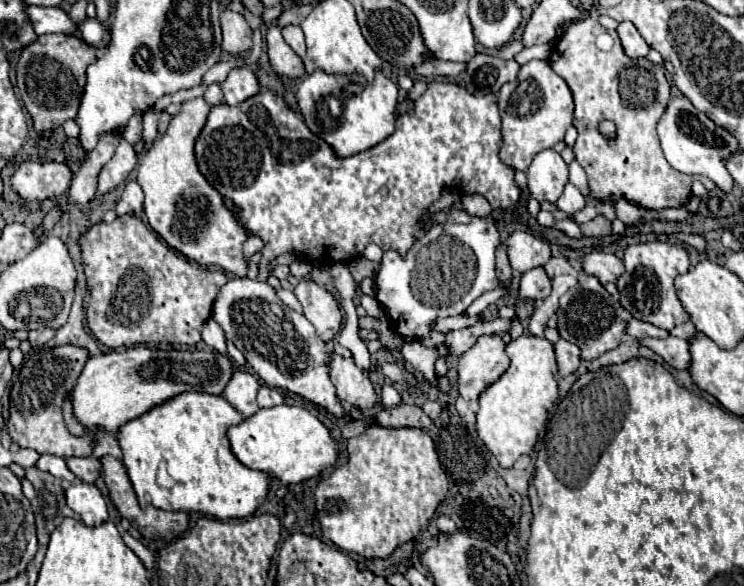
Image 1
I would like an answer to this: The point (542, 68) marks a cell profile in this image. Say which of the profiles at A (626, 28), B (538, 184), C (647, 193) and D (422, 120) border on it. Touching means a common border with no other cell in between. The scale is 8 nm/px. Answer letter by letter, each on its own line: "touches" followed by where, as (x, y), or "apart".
A: apart
B: touches (536, 154)
C: touches (566, 85)
D: touches (501, 143)

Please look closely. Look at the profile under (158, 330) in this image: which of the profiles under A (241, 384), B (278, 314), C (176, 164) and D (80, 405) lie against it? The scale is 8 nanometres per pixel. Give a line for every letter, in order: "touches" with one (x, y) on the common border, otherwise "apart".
A: apart
B: touches (216, 296)
C: touches (181, 253)
D: touches (129, 347)

